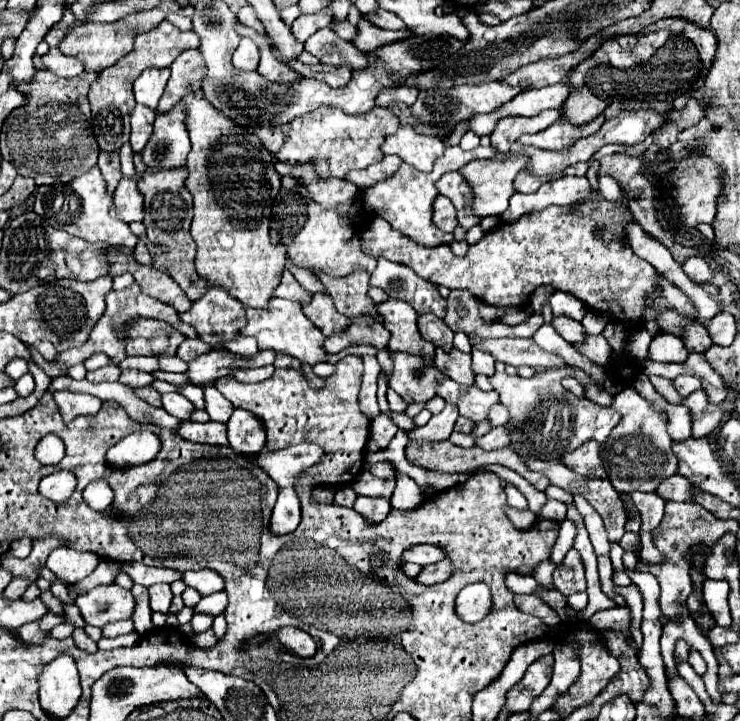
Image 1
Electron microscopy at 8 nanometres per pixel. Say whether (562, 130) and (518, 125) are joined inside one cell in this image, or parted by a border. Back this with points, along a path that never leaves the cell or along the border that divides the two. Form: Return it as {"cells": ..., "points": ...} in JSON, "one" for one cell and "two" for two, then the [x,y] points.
{"cells":"two","points":[[516,145],[518,138],[521,138],[524,134],[540,133],[541,131],[548,129],[550,126],[553,126],[557,121],[560,121],[562,118]]}

